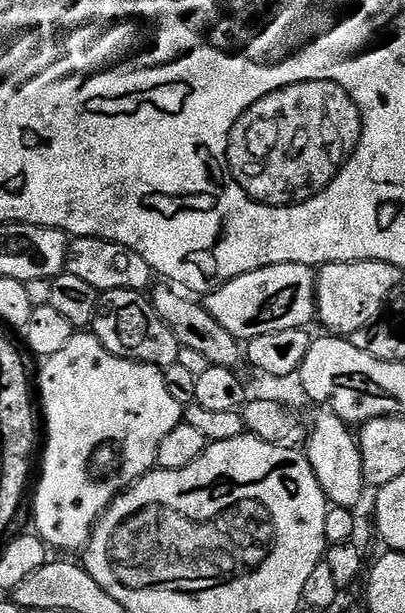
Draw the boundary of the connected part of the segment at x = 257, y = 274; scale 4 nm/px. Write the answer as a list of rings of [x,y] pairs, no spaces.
[[[284,263],[240,275],[225,281],[213,293],[205,294],[204,304],[212,319],[239,342],[250,341],[256,335],[269,335],[272,331],[288,331],[288,327],[305,329],[316,317],[318,282],[309,265]]]

